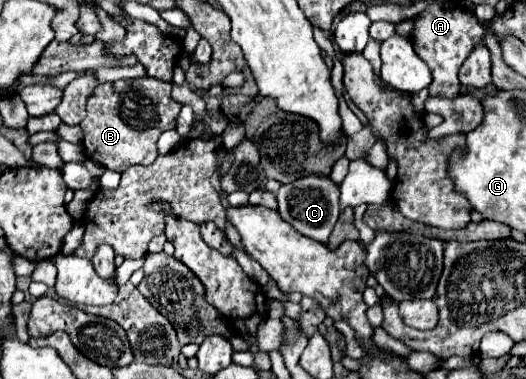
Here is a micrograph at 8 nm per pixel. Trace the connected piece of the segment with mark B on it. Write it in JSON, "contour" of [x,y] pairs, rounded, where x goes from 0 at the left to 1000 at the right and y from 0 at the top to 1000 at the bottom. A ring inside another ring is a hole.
{"contour":[[[289,203],[228,208],[217,219],[183,224],[167,277],[163,309],[152,325],[160,351],[163,409],[213,451],[240,451],[247,435],[289,435],[300,414],[300,361],[319,340],[335,340],[335,314],[346,277],[323,251],[327,224]]]}

